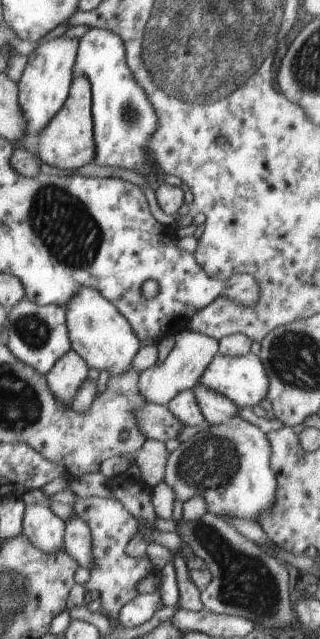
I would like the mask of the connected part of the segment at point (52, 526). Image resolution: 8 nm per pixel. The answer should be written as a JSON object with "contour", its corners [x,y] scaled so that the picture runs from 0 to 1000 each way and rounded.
{"contour":[[[91,789],[69,798],[72,836],[144,867],[175,867],[203,858],[206,818],[141,789]]]}

